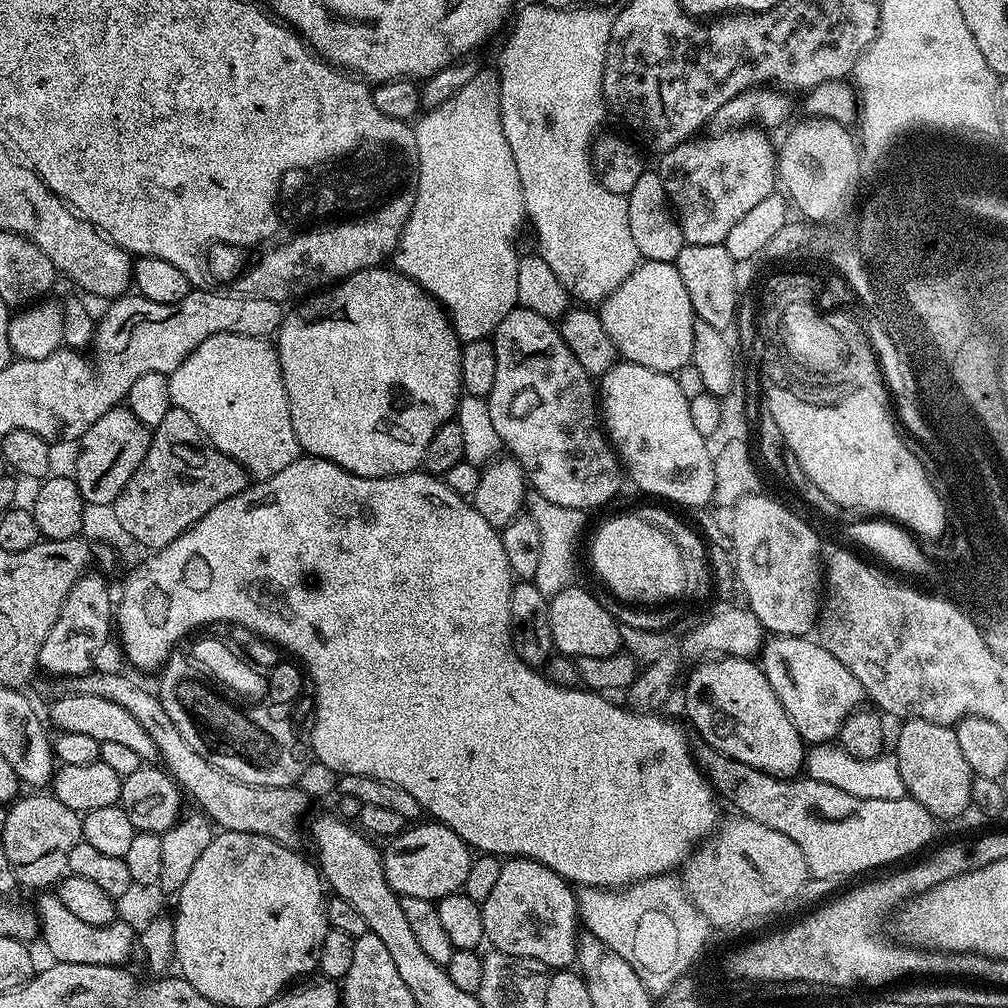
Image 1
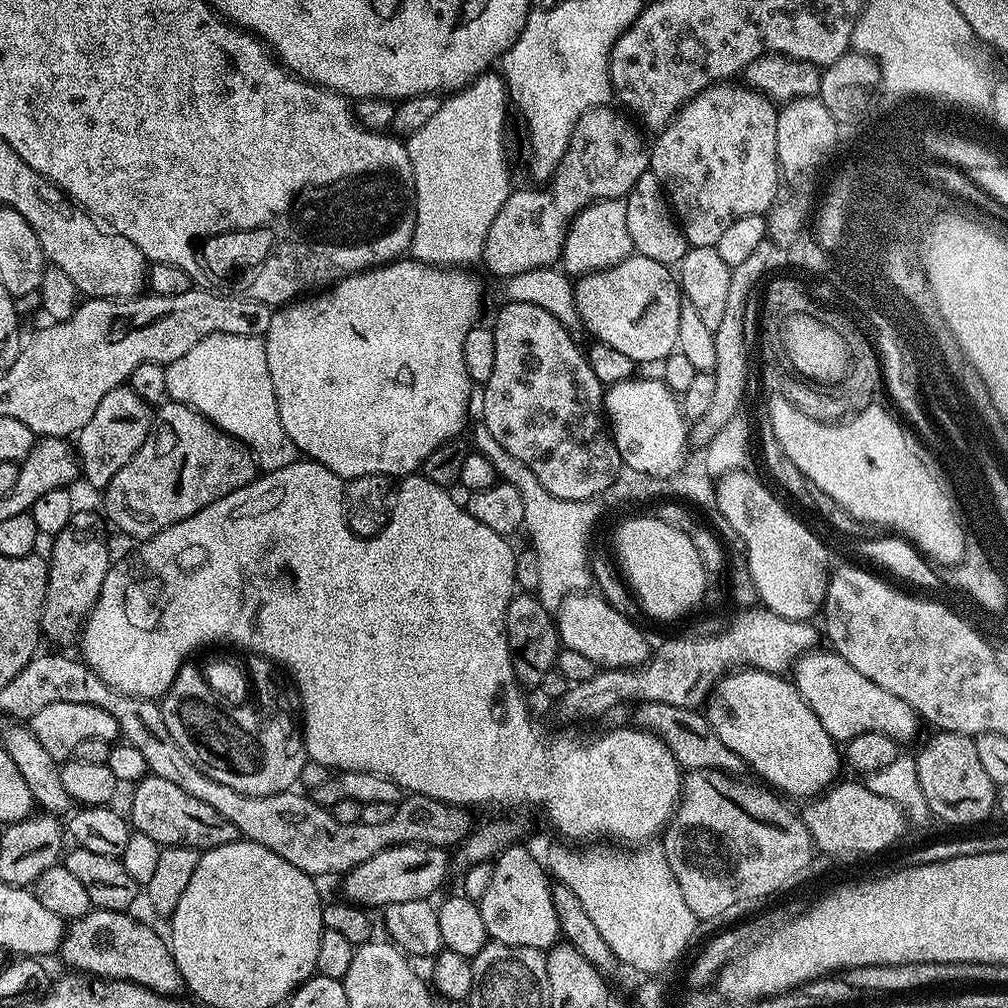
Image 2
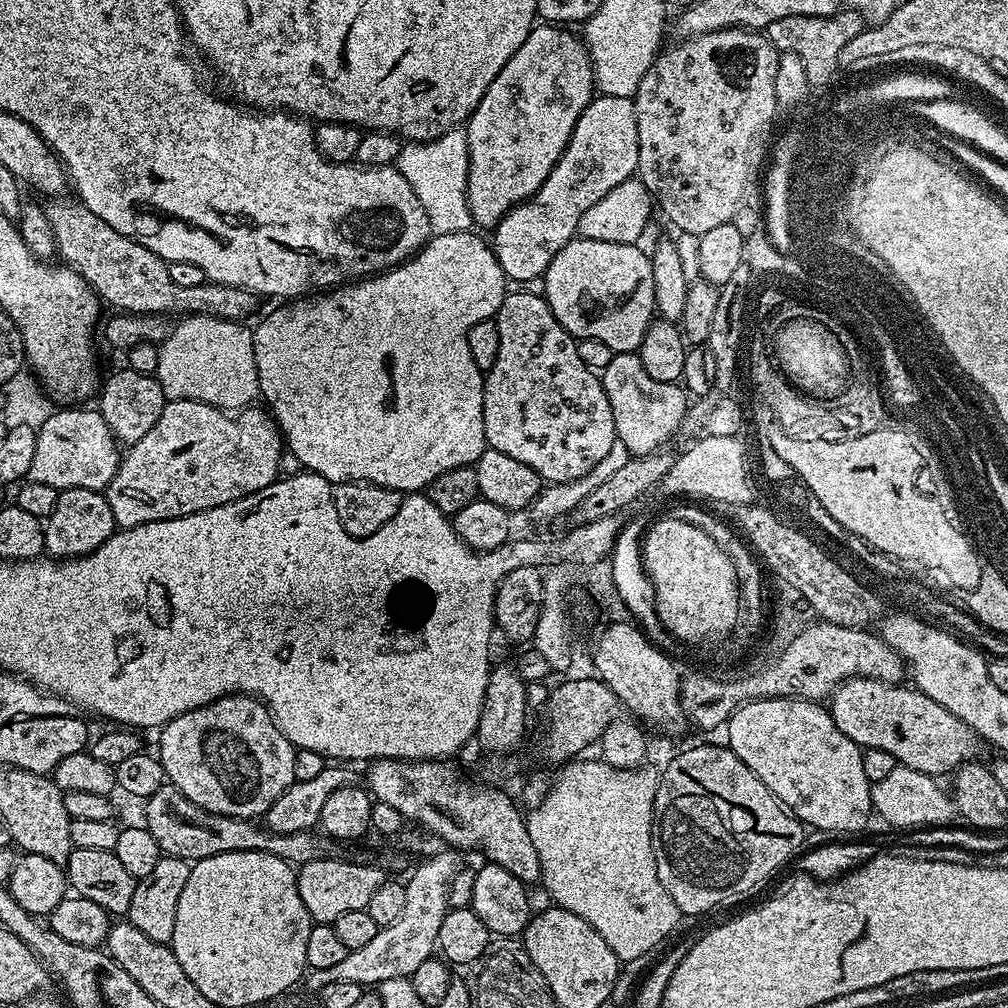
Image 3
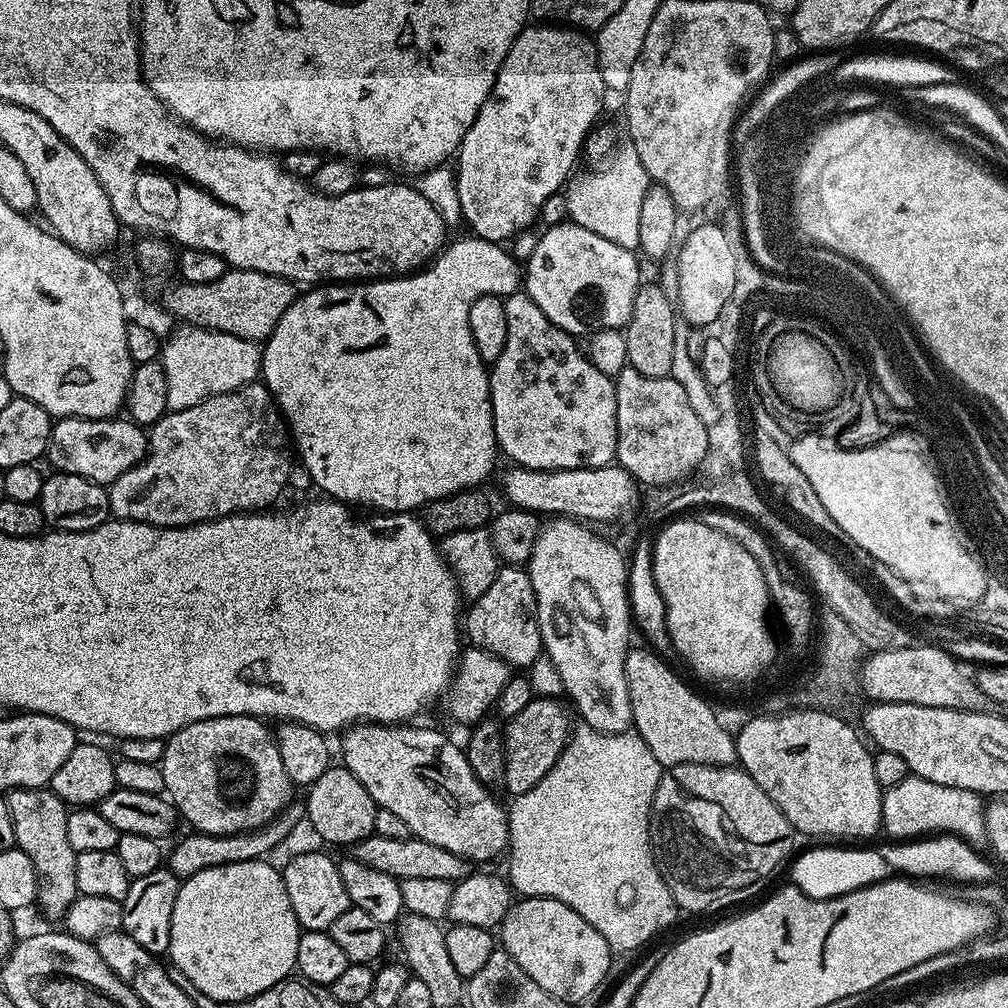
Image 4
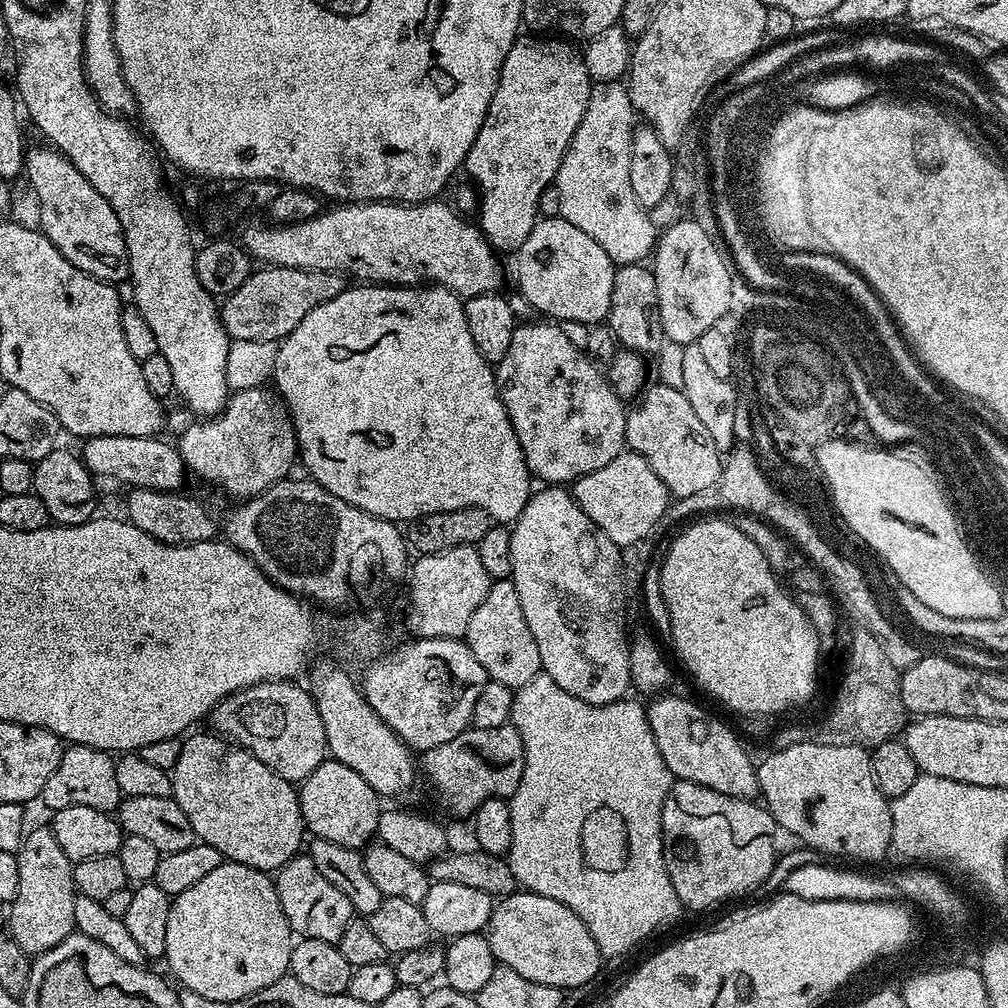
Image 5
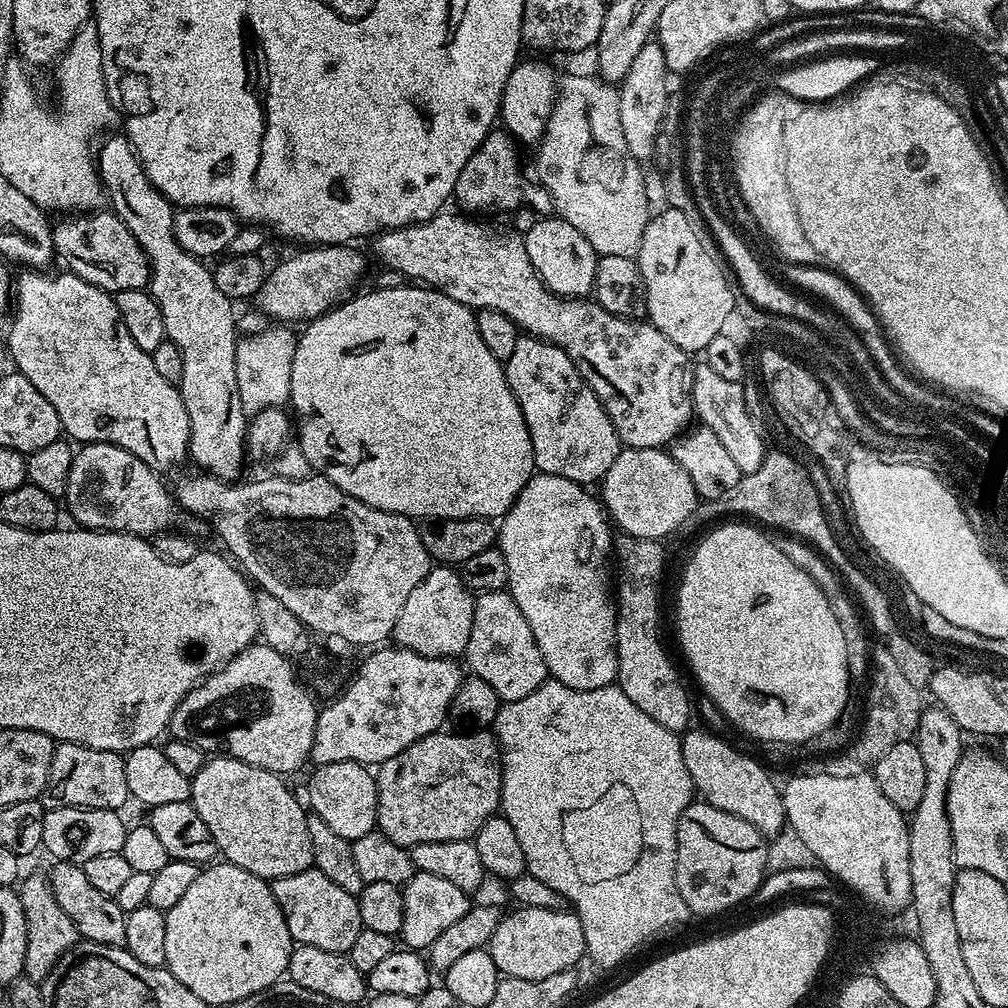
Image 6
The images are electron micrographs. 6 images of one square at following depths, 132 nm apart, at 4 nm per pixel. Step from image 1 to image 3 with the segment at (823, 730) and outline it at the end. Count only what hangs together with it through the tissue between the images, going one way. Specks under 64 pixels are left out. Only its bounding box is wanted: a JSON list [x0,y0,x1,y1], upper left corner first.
[830,678,982,778]

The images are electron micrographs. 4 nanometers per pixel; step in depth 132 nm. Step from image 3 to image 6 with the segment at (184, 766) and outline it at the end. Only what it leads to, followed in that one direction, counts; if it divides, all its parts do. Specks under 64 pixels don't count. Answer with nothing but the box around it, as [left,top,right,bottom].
[190,754,313,882]

